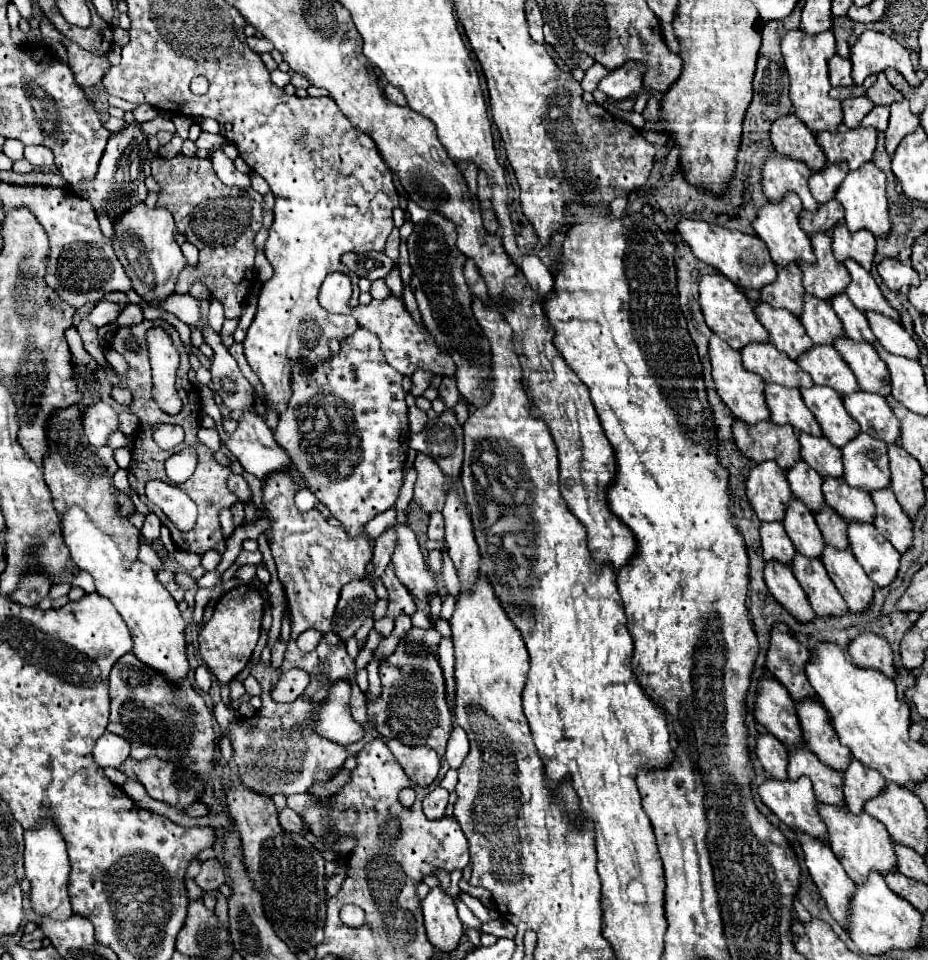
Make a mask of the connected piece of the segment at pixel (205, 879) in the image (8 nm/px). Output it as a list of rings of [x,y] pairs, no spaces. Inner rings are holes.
[[[207,859],[207,861],[203,863],[201,873],[195,877],[195,881],[197,881],[197,885],[199,885],[201,889],[205,889],[205,891],[217,891],[217,889],[227,881],[221,861],[217,861],[217,859]]]

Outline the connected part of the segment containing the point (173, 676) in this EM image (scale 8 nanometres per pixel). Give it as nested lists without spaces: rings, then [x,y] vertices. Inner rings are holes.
[[[71,507],[63,515],[63,539],[69,547],[73,563],[91,573],[97,593],[107,597],[127,623],[135,643],[131,653],[139,661],[147,663],[147,667],[153,667],[157,673],[161,673],[169,683],[179,685],[189,673],[185,653],[185,621],[175,599],[157,581],[155,571],[141,561],[135,561],[131,569],[125,569],[115,541],[109,535],[103,535],[103,531],[99,531],[99,527],[87,519],[87,513],[81,507]]]

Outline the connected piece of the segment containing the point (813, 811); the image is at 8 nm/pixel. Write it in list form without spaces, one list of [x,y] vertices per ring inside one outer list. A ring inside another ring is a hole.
[[[801,777],[797,781],[775,781],[767,779],[759,787],[759,795],[763,803],[791,829],[803,831],[821,843],[829,845],[829,833],[819,819],[815,793],[811,787],[811,779]]]

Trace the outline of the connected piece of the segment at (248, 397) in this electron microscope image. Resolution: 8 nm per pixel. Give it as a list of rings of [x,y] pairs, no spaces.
[[[205,329],[203,337],[205,337],[207,345],[211,345],[215,351],[211,375],[213,375],[215,389],[217,389],[219,397],[223,399],[223,405],[229,407],[231,411],[233,409],[249,411],[255,405],[255,397],[253,397],[251,385],[247,383],[247,379],[243,379],[243,373],[239,371],[235,359],[221,345],[221,337],[215,331]]]

